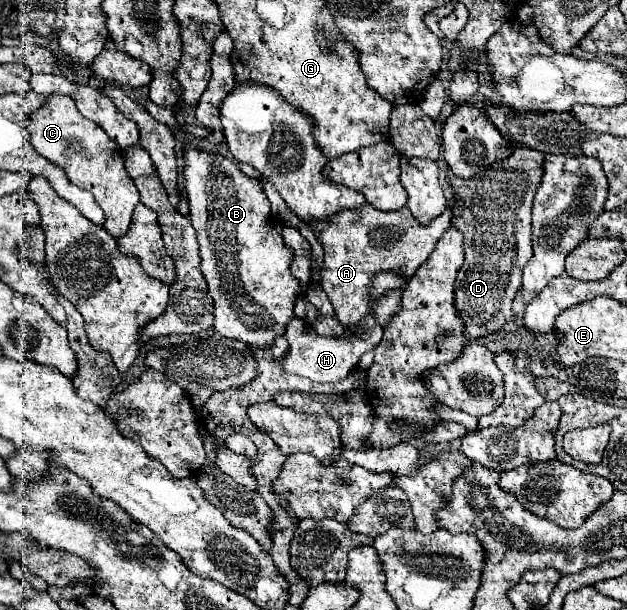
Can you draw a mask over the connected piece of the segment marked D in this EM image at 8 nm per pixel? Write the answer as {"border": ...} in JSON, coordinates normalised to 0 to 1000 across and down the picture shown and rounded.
{"border":[[[826,241],[817,248],[813,257],[797,261],[794,267],[781,267],[766,287],[756,287],[753,293],[740,297],[730,293],[718,277],[711,280],[711,297],[721,307],[724,323],[734,330],[734,343],[727,343],[724,369],[727,375],[743,389],[740,392],[740,434],[730,444],[730,457],[724,464],[724,500],[730,510],[730,520],[740,526],[740,556],[759,559],[778,572],[791,575],[842,575],[842,556],[839,546],[813,546],[813,526],[820,520],[817,513],[817,493],[823,480],[833,470],[833,444],[836,434],[848,421],[848,395],[845,395],[845,339],[848,339],[848,320],[861,300],[864,290],[864,267],[868,251],[842,241]]]}

